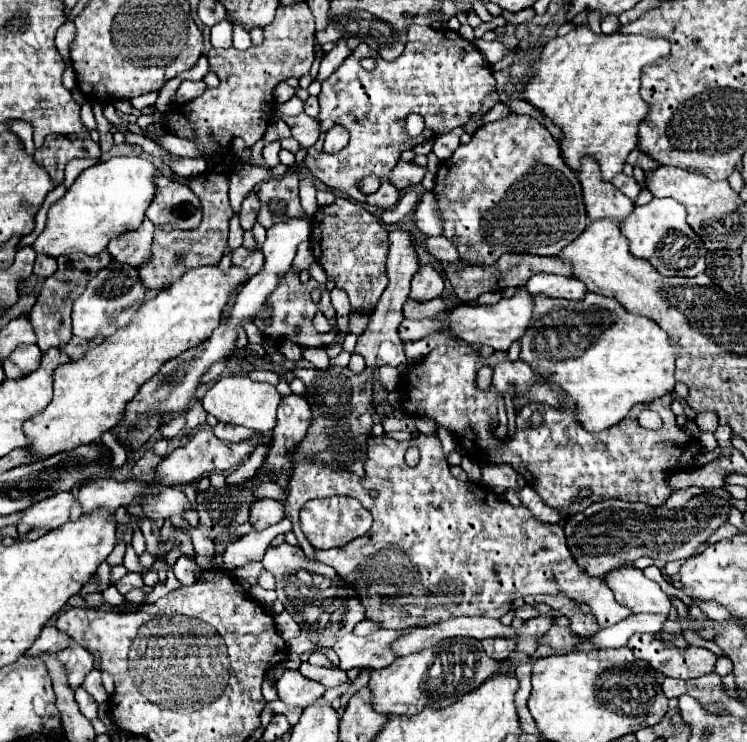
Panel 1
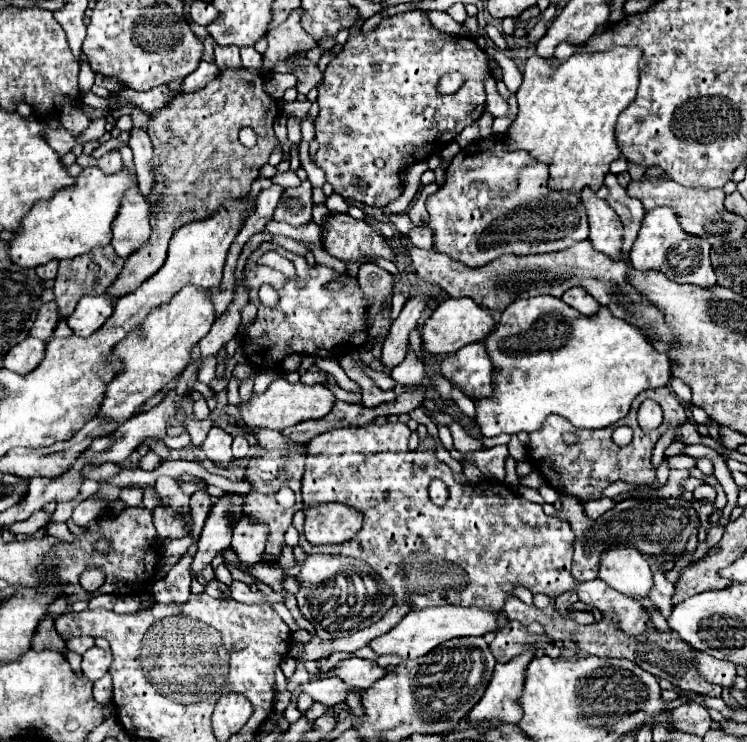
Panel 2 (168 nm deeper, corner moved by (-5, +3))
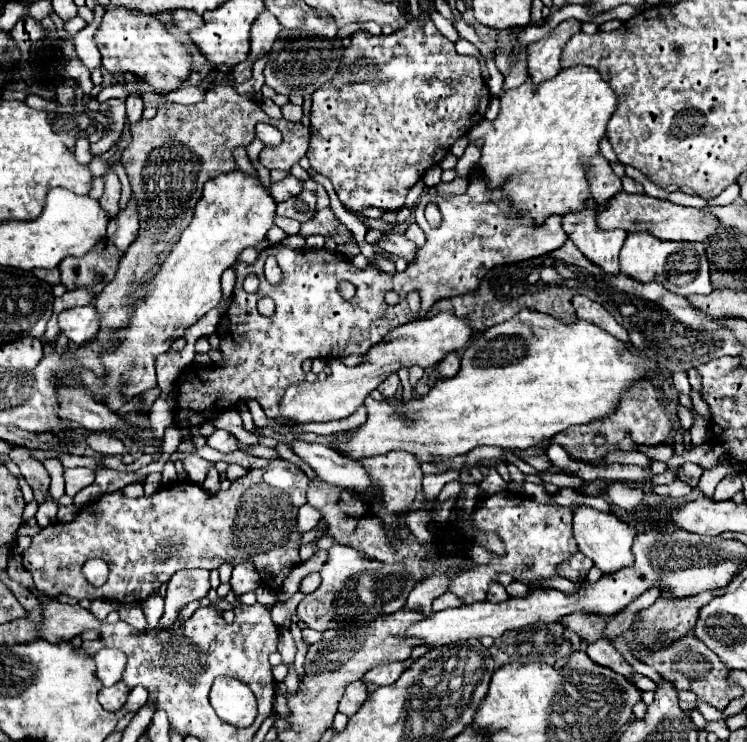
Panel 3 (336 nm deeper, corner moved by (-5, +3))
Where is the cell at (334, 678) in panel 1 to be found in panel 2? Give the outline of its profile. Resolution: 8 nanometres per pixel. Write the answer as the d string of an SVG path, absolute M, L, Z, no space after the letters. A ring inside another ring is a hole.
M350 656L340 662L340 668L336 668L334 674L338 678L342 678L350 688L356 686L356 688L366 690L368 686L374 684L374 680L380 680L386 674L386 670L380 668L372 660L362 660L362 658Z

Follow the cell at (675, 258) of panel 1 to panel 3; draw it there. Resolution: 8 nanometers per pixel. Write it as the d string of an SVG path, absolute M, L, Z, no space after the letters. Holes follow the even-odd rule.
M630 232L624 242L624 248L620 250L620 268L622 272L634 276L640 282L656 280L666 288L672 288L672 292L678 292L680 296L708 294L714 290L702 242L674 242L674 240L654 238L648 232Z

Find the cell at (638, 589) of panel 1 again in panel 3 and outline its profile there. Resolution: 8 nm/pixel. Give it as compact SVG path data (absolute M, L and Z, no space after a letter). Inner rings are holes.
M576 506L574 508L574 536L576 536L580 552L586 554L594 562L594 566L602 570L602 574L612 574L620 568L632 566L634 530L626 522L620 522L614 514L604 514L588 506Z

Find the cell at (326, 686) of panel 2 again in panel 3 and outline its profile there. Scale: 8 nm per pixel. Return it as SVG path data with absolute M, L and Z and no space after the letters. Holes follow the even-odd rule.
M360 680L352 682L352 684L348 684L348 688L344 688L344 696L342 696L340 704L338 704L338 710L342 714L346 714L346 716L354 716L360 710L360 706L364 704L366 698L368 698L366 684L360 682Z

